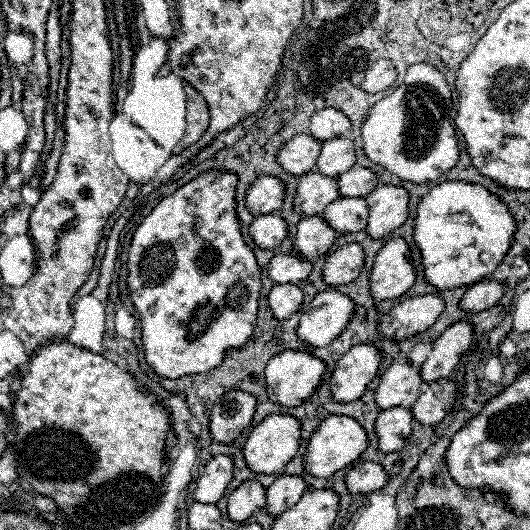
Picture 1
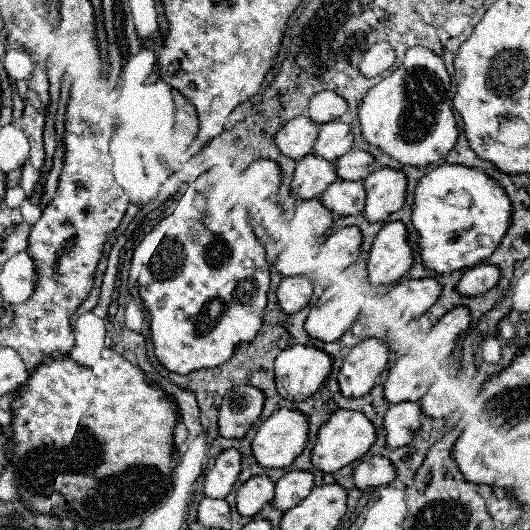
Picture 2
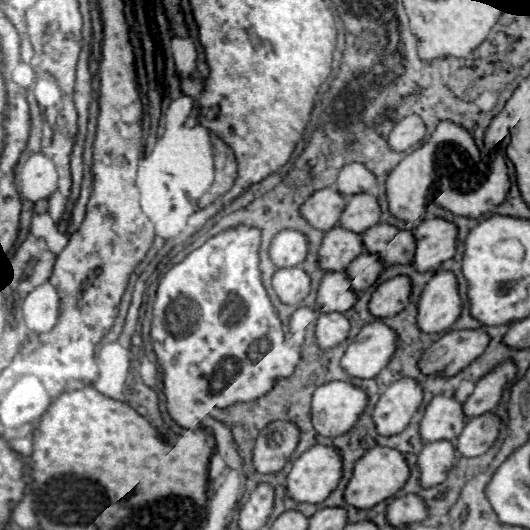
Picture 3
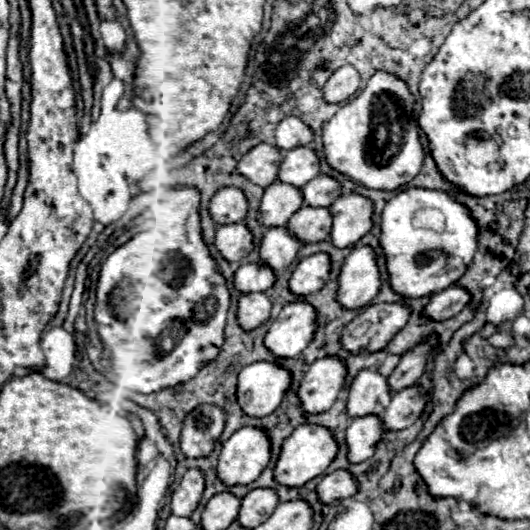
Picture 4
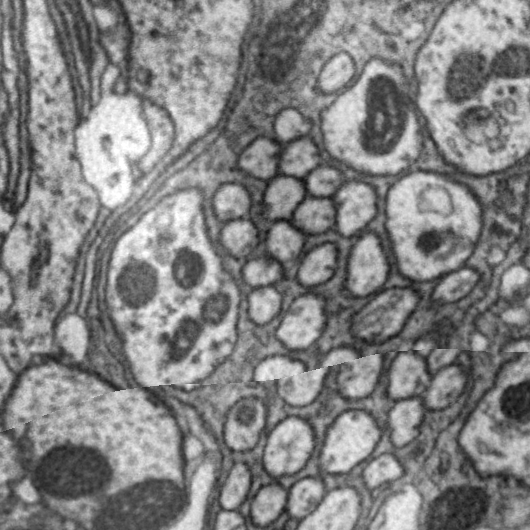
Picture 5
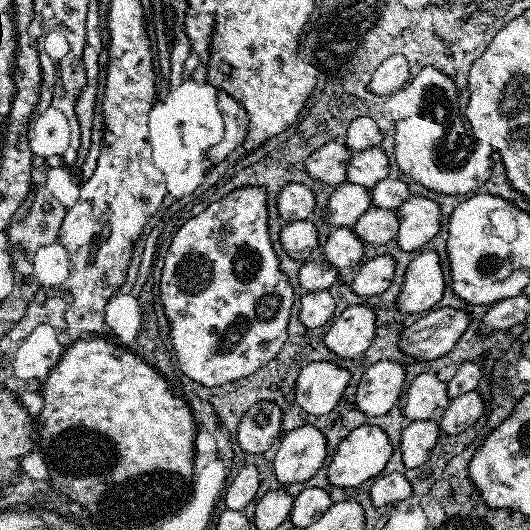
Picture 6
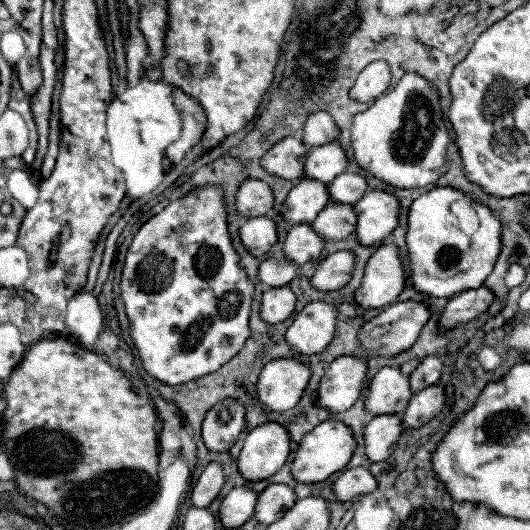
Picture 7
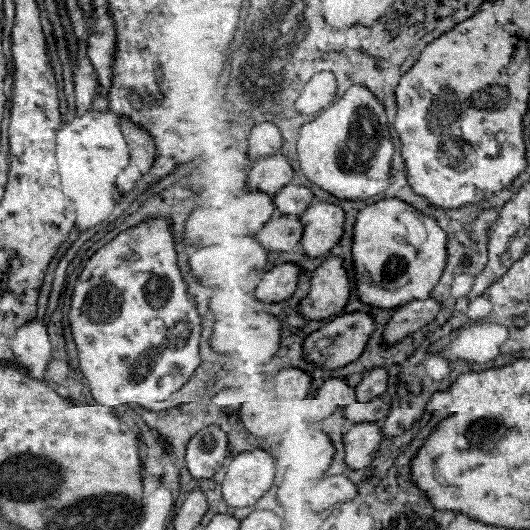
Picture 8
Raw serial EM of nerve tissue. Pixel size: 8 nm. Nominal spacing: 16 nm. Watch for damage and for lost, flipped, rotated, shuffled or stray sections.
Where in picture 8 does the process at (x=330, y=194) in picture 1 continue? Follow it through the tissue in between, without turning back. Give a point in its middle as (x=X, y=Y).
(x=251, y=212)

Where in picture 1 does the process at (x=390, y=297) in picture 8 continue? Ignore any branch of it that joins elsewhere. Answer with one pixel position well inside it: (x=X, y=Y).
(x=454, y=256)

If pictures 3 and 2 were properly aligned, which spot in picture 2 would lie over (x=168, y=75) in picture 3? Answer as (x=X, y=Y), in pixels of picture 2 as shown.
(x=127, y=32)

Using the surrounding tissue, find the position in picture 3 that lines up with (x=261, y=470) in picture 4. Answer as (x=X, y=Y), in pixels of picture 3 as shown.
(x=329, y=491)

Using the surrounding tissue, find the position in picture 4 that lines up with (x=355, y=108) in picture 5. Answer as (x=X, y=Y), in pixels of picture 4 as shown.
(x=356, y=121)

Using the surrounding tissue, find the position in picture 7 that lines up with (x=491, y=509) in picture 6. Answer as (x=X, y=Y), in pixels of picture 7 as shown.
(x=457, y=500)

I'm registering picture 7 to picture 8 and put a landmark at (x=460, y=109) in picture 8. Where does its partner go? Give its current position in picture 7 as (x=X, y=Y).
(x=513, y=99)

